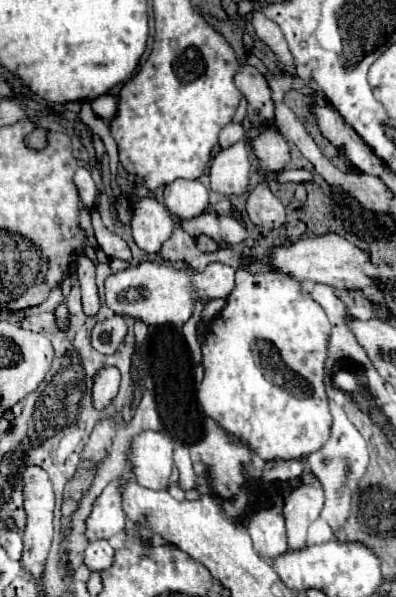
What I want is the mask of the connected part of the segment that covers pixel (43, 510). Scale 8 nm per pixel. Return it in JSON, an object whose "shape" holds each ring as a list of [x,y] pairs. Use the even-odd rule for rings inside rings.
{"shape":[[[27,465],[25,467],[25,473],[23,473],[23,497],[25,497],[27,523],[25,523],[25,529],[23,529],[23,557],[21,557],[21,565],[35,579],[39,579],[41,573],[43,573],[43,563],[45,563],[49,547],[51,547],[51,537],[53,537],[53,507],[55,507],[53,485],[49,481],[49,475],[39,465]]]}

